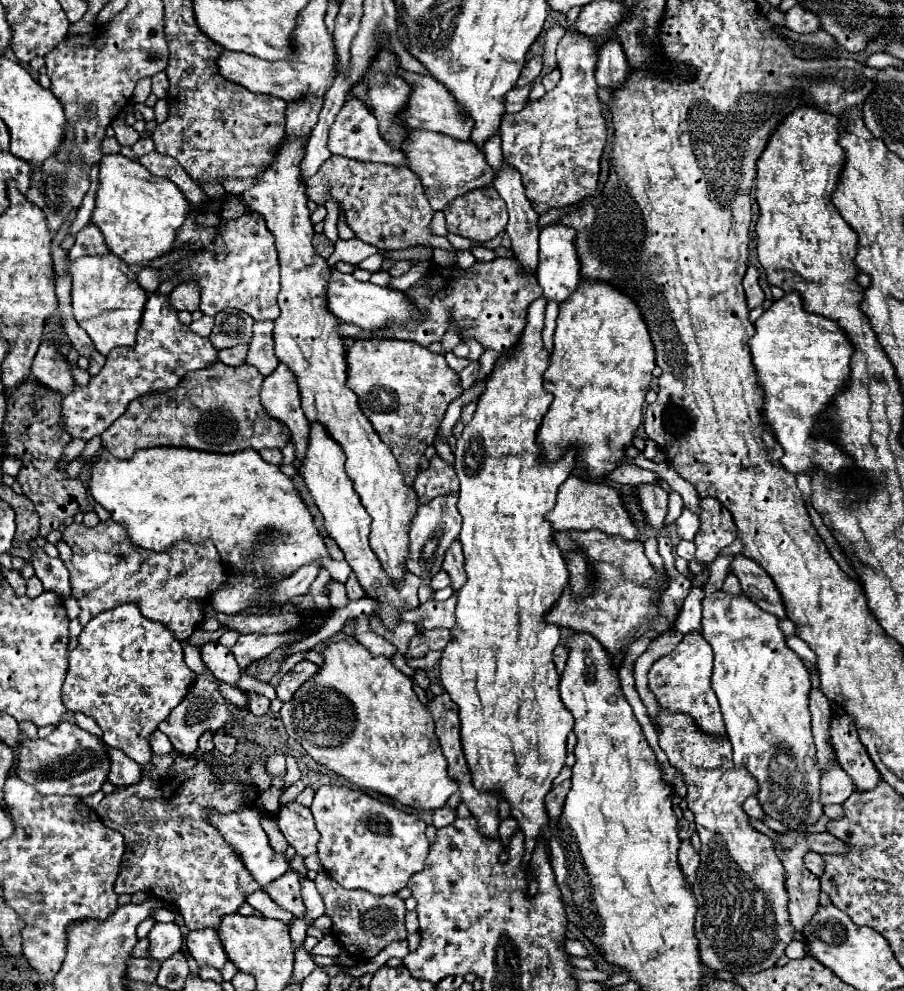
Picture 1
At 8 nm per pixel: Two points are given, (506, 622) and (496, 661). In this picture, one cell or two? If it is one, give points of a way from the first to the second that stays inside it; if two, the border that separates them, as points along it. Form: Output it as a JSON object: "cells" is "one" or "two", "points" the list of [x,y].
{"cells":"one","points":[[513,635]]}

